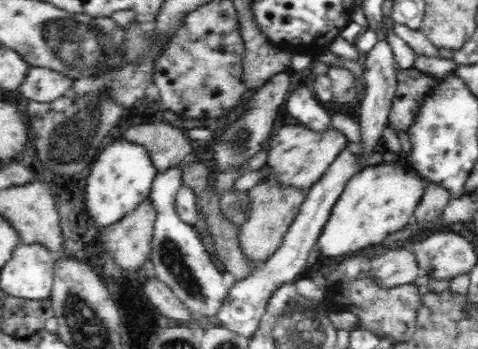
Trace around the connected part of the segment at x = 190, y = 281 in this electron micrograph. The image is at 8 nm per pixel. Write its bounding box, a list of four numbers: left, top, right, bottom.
[148,165,231,318]

